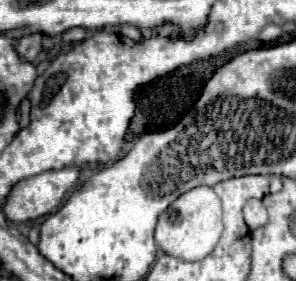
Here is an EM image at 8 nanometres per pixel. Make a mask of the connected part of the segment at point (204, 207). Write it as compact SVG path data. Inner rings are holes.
M196 186L190 192L182 194L178 200L174 200L166 212L158 218L156 226L156 244L174 258L180 260L202 260L208 256L214 246L218 244L218 238L222 234L222 206L220 198L214 194L210 186Z

